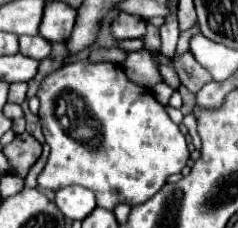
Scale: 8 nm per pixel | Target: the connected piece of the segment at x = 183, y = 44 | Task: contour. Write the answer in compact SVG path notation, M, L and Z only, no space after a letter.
M194 24L191 29L187 30L186 32L180 33L175 57L188 51L190 39L194 34L196 34L196 32L198 32L198 24Z

